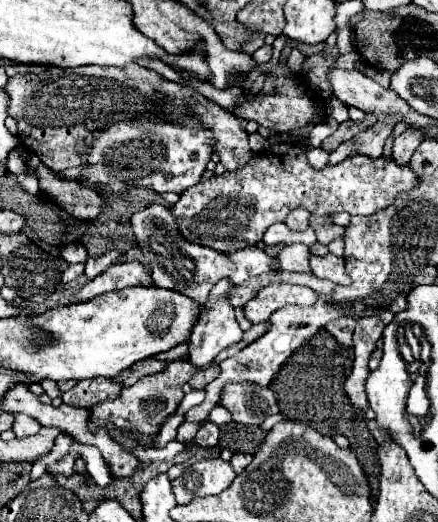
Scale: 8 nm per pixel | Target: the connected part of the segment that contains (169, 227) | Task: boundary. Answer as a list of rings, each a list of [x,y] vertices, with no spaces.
[[[154,206],[136,212],[136,216],[132,216],[132,228],[138,238],[138,248],[144,256],[144,262],[150,264],[154,284],[160,288],[176,290],[192,298],[198,306],[202,306],[208,300],[212,286],[216,286],[220,280],[242,284],[252,276],[274,272],[274,268],[270,266],[272,256],[268,256],[264,250],[256,246],[234,252],[232,256],[218,256],[218,252],[212,248],[200,248],[198,244],[188,244],[180,236],[180,232],[176,232],[176,220],[170,214],[170,208],[166,206]]]

